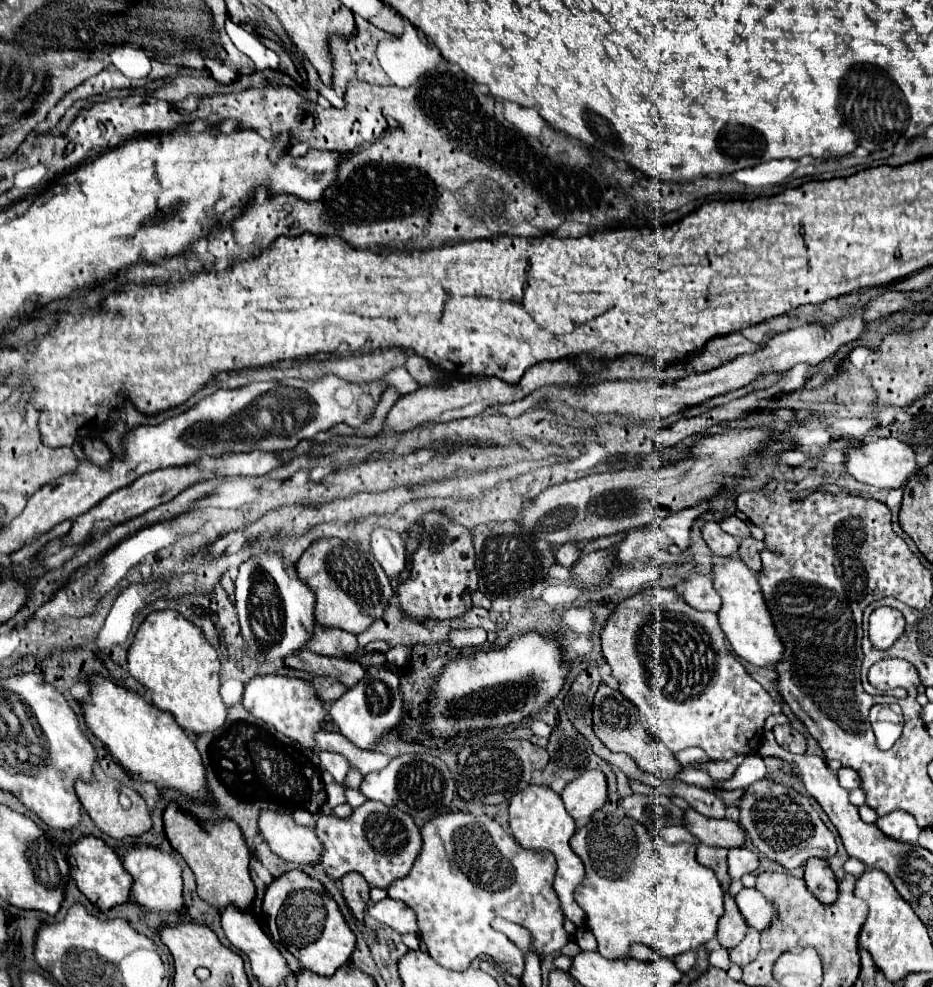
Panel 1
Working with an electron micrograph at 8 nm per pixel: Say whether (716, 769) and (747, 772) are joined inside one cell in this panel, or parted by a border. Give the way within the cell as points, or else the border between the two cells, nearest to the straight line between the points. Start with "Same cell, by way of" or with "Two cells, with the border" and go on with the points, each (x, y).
Two cells, with the border (713, 780), (724, 780), (730, 778), (734, 774), (734, 771), (741, 764)

